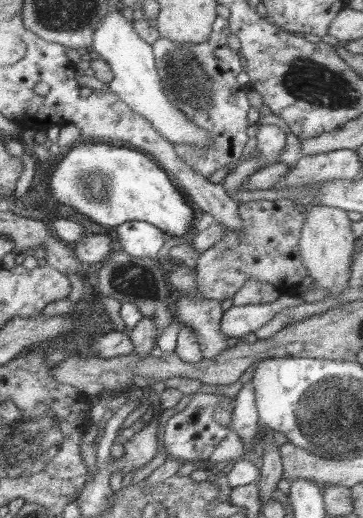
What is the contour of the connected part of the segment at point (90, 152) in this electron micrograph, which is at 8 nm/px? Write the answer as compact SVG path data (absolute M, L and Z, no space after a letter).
M81 141L75 145L65 148L67 155L57 163L57 167L51 173L49 191L53 198L60 202L60 205L70 205L80 214L88 216L102 227L119 226L127 221L147 221L155 225L160 231L167 234L167 237L183 236L194 228L198 219L198 213L192 206L186 195L177 191L177 184L173 181L153 158L137 149L131 150L111 145L93 144L92 142Z

